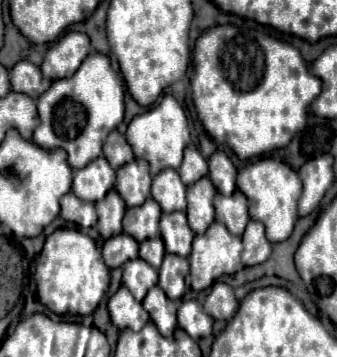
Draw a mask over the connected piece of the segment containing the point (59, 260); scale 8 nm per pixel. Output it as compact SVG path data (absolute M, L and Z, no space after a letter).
M58 228L52 232L36 260L37 297L56 314L92 314L110 284L110 270L104 264L96 242L79 229Z

